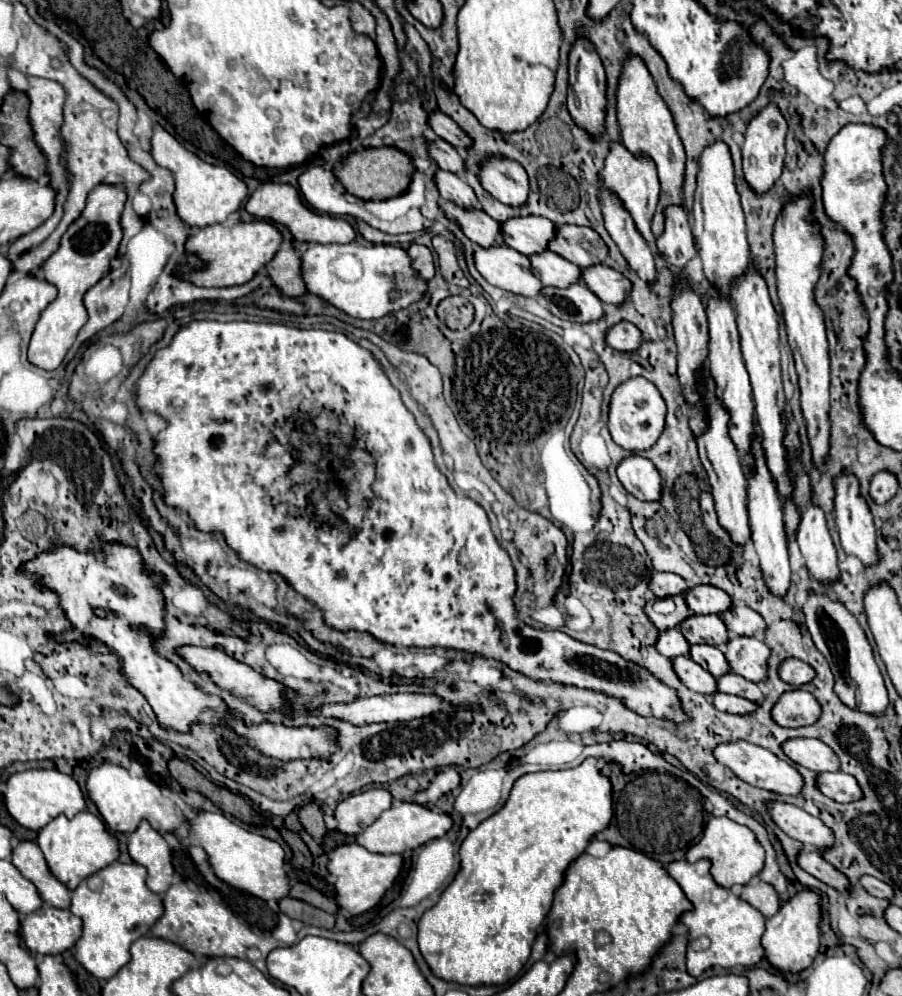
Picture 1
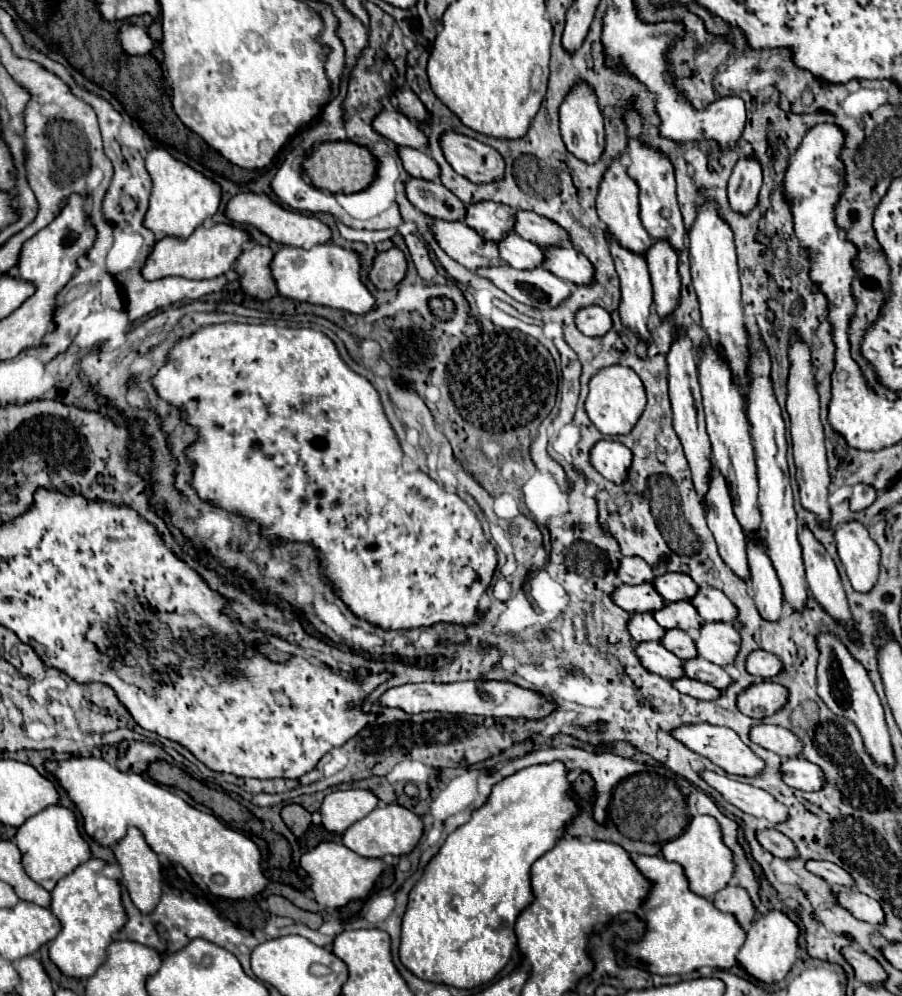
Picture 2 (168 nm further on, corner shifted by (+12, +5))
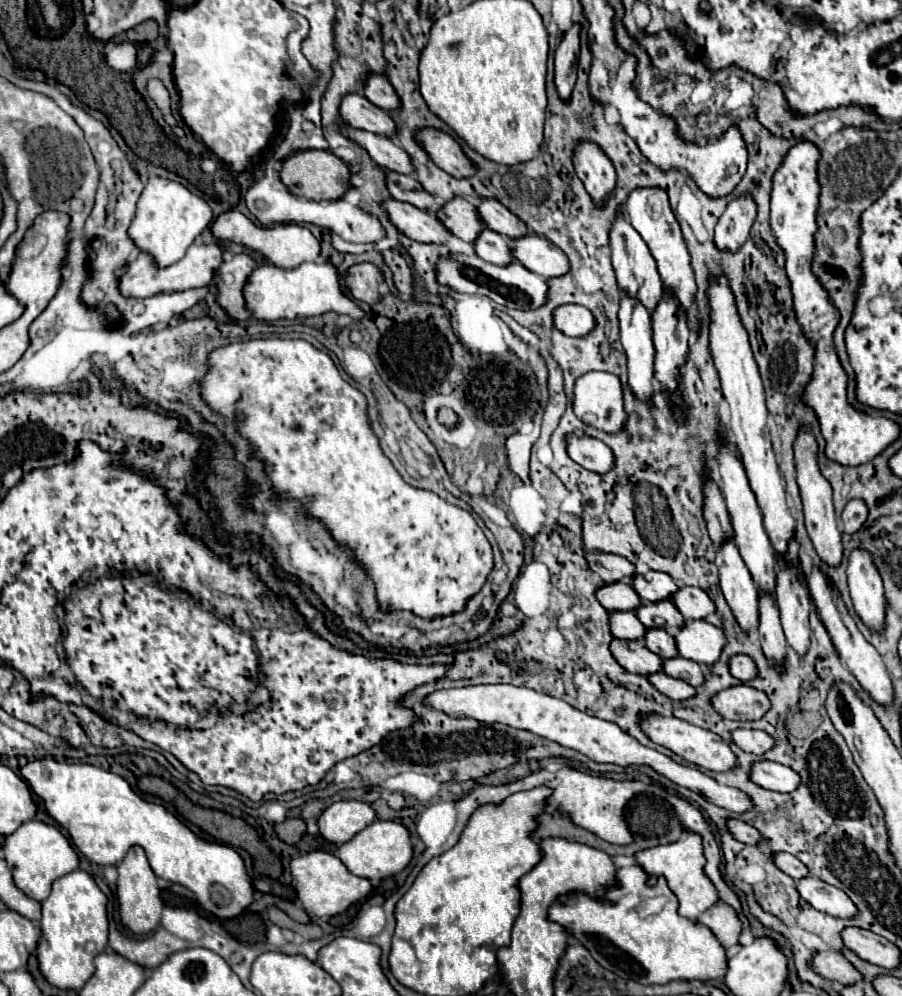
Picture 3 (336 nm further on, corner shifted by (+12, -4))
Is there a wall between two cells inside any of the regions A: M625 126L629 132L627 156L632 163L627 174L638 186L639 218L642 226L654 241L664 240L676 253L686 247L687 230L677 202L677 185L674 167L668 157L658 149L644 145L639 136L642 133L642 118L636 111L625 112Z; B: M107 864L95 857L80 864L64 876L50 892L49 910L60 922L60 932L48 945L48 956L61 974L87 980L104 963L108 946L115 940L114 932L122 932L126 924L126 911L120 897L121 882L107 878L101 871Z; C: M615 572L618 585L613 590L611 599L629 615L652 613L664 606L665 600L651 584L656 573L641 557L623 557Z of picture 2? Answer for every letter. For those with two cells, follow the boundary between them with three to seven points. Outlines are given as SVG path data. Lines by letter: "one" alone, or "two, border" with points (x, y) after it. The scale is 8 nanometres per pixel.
A: one
B: one
C: two, border (651, 582), (643, 581), (633, 585), (622, 582), (618, 583)

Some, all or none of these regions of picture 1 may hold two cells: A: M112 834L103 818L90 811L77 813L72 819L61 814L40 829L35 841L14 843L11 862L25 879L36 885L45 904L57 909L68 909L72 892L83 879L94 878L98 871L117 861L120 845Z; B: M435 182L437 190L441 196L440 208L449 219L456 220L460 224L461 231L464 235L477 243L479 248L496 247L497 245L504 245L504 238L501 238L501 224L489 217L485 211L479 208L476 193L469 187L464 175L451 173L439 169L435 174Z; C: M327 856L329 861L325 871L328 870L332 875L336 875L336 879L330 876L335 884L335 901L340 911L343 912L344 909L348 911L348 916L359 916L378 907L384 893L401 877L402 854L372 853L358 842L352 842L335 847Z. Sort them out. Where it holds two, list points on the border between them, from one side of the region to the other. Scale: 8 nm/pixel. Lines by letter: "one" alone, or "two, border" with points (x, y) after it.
A: two, border (35, 840), (49, 869), (72, 890)
B: two, border (442, 200), (450, 200), (461, 207), (478, 208)
C: one

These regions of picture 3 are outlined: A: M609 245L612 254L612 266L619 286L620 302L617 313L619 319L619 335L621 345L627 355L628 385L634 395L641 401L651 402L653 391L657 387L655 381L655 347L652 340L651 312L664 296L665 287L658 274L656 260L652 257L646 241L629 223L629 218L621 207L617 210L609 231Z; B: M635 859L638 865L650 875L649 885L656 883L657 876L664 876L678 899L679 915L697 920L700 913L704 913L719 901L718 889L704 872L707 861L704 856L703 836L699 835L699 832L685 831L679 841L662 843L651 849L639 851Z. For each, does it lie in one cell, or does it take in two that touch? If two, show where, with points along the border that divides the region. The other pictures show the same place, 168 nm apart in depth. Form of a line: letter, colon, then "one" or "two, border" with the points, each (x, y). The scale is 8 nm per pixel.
A: two, border (619, 290), (621, 289), (627, 294), (635, 296), (651, 311)
B: one

